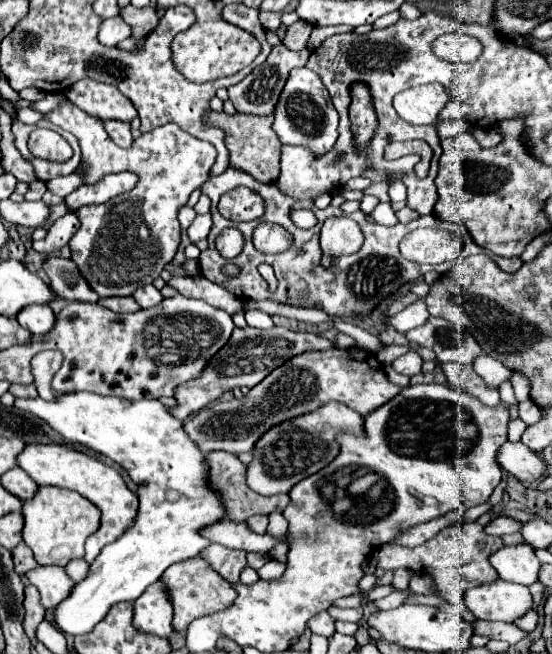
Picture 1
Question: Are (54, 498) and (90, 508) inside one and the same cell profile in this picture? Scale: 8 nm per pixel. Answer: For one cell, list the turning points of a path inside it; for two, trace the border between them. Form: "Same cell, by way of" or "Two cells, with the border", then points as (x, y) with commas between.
Same cell, by way of (72, 508)

